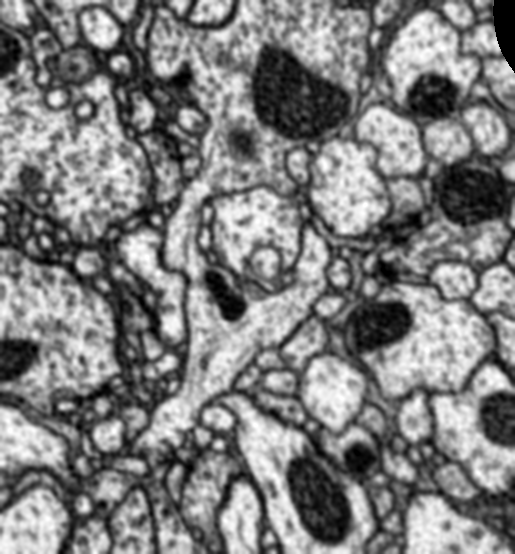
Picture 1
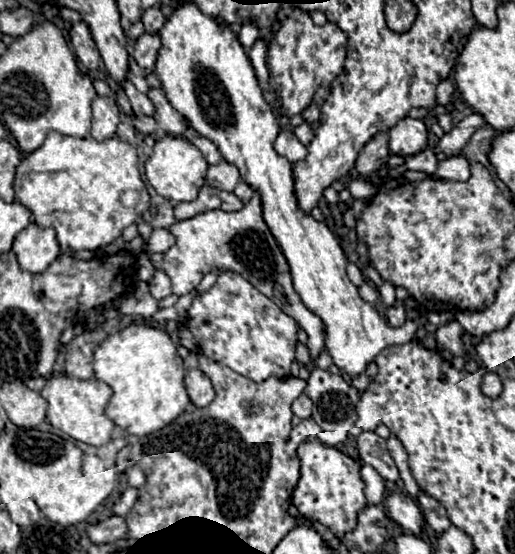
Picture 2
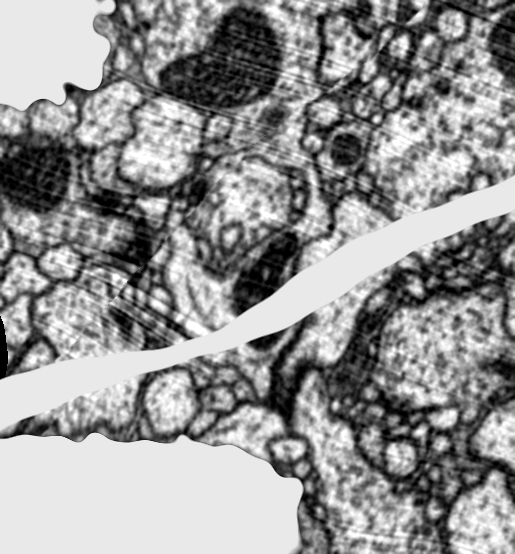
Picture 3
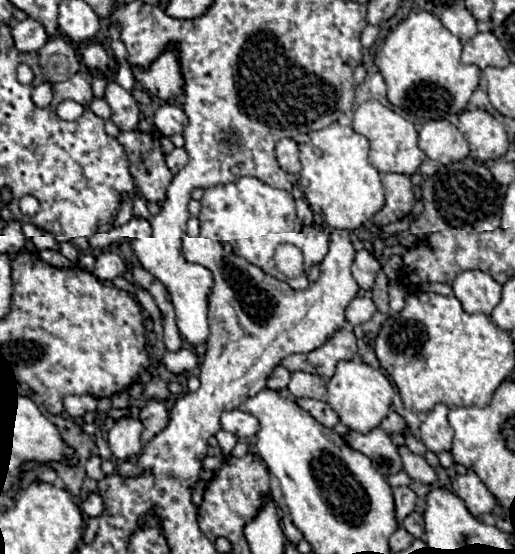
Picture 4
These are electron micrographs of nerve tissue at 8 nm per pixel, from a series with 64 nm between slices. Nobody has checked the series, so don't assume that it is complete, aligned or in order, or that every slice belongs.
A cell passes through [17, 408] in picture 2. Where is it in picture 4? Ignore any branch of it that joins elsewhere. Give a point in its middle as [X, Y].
[441, 141]

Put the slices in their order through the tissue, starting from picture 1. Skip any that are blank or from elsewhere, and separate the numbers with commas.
1, 4, 3, 2

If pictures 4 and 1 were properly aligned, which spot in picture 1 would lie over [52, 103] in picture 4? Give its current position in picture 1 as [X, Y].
[69, 104]

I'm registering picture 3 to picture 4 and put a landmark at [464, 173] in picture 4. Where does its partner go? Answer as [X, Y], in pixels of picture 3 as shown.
[33, 152]

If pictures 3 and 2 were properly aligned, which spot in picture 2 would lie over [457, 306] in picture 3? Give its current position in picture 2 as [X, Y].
[449, 291]

